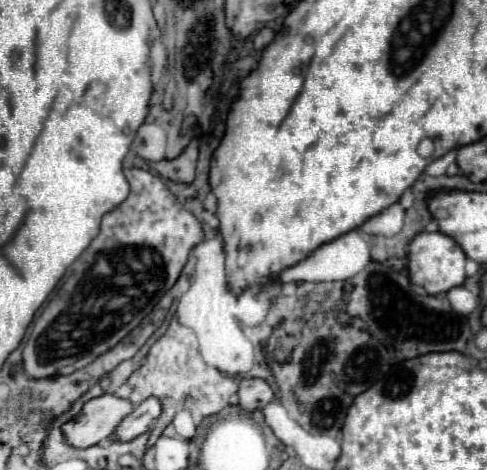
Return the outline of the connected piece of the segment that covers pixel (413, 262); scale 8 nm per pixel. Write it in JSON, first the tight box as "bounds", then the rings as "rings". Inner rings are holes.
{"bounds":[408,231,466,295],"rings":[[[436,231],[436,233],[418,233],[408,249],[408,271],[410,271],[410,281],[416,285],[424,287],[430,295],[446,293],[452,287],[458,287],[466,279],[466,255],[464,251],[454,243],[452,237]]]}

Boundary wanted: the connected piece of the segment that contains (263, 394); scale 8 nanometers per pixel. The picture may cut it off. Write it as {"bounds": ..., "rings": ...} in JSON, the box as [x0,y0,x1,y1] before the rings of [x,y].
{"bounds":[238,379,274,411],"rings":[[[242,379],[238,399],[240,399],[238,405],[244,411],[258,411],[264,409],[274,399],[274,391],[264,379]]]}

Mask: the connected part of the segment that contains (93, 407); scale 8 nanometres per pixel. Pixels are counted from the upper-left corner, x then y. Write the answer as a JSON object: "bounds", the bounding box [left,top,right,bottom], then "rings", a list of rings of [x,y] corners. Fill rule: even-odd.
{"bounds":[62,395,134,449],"rings":[[[102,395],[96,399],[90,399],[80,415],[66,423],[62,427],[66,439],[70,445],[86,449],[86,447],[94,447],[100,441],[104,441],[104,437],[114,435],[116,427],[122,423],[122,419],[126,415],[130,415],[134,409],[134,405],[128,399],[120,399],[116,395]]]}

